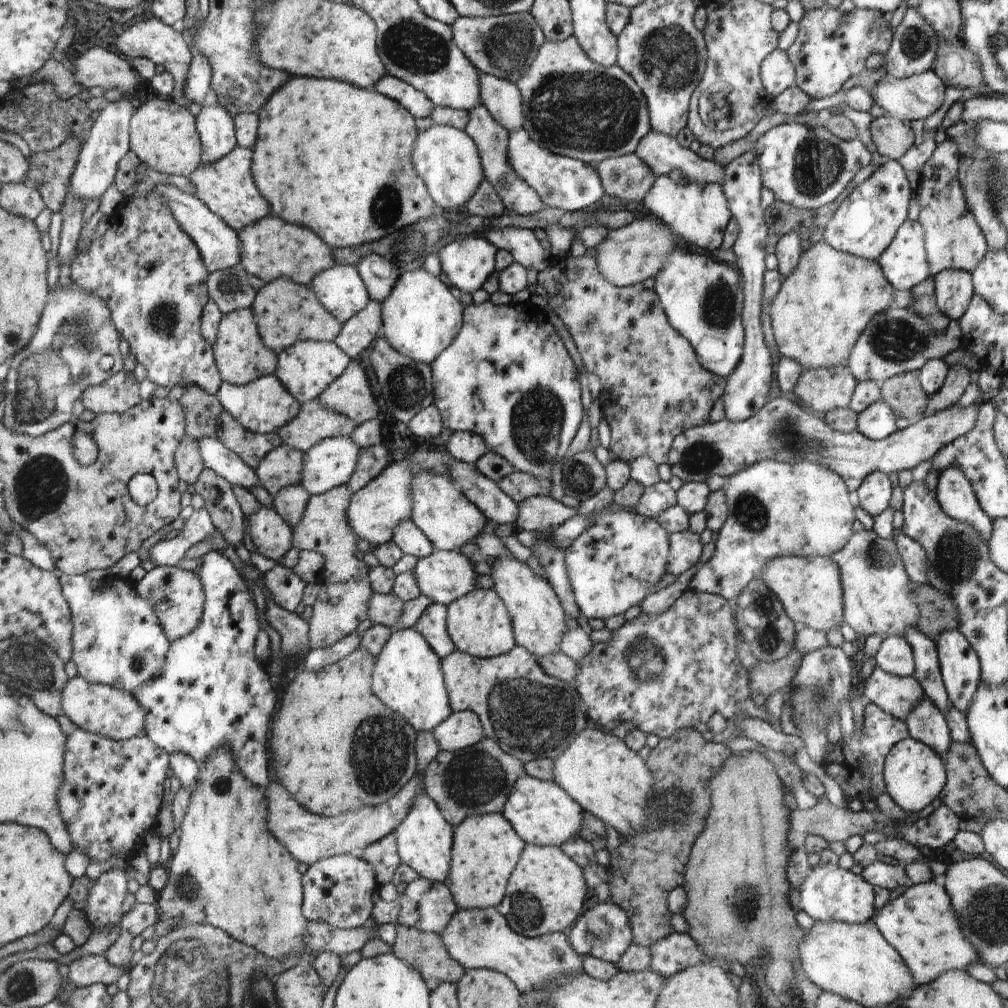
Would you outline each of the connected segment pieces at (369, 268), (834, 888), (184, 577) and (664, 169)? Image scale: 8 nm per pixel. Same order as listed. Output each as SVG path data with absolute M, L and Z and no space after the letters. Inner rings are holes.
M375 253L361 258L356 267L367 285L371 300L382 305L399 279L401 270L396 268L391 260L386 260Z
M815 866L799 890L802 900L801 907L815 921L842 921L845 923L868 922L874 914L874 890L872 885L851 871L834 866Z
M157 565L137 583L137 587L143 597L149 598L154 603L171 641L187 637L200 626L205 613L207 592L203 580L196 571L178 566Z
M650 130L640 139L638 150L635 153L642 162L650 167L650 170L656 176L668 175L668 172L672 172L672 170L680 170L686 181L704 187L711 183L722 187L725 181L725 168L722 165L714 160L704 160L697 151L695 152L691 148L683 148L678 144L675 137L669 137L656 131Z

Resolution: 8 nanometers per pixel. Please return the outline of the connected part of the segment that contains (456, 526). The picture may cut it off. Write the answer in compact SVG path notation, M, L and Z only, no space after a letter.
M422 466L411 482L411 500L414 501L412 522L416 523L434 547L441 551L460 550L466 543L471 543L486 524L485 514L450 478L432 473Z

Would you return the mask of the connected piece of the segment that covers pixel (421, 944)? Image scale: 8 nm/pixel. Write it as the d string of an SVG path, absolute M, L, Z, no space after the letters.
M395 924L396 936L391 946L392 954L406 962L413 969L417 969L424 977L424 980L432 990L444 983L456 983L466 974L466 969L451 956L443 943L442 936L438 933L421 931L410 928L408 925Z

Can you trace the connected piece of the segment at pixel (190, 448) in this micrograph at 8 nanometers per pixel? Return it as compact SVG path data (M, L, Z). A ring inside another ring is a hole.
M187 435L177 452L177 468L181 479L195 485L206 467L200 440Z

